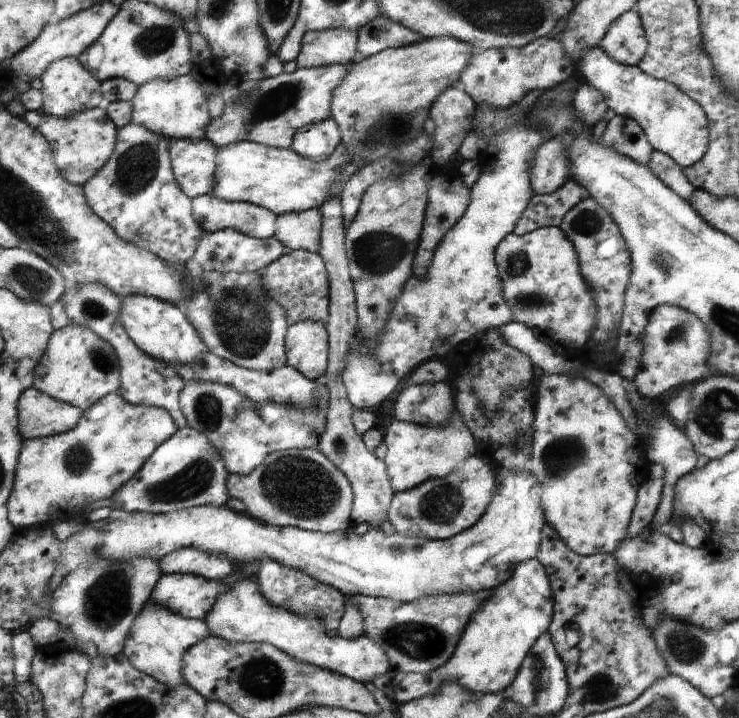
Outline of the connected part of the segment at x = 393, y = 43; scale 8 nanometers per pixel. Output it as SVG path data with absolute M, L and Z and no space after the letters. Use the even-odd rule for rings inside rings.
M385 15L378 16L376 22L366 24L358 32L359 54L364 59L387 48L406 46L424 39L421 34L392 22Z

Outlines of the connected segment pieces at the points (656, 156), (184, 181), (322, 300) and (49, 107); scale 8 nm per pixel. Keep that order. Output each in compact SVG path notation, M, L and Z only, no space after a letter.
M653 150L647 167L651 168L651 171L661 181L664 181L664 184L672 189L672 192L677 193L684 200L690 202L690 198L695 192L695 187L692 186L687 176L684 176L683 168L676 164L676 161L672 160L671 156Z
M170 139L168 152L180 188L192 199L212 195L219 170L218 147L208 139Z
M307 250L289 251L282 258L260 271L264 290L270 296L270 302L276 302L284 308L288 326L312 320L326 326L330 314L330 277L327 274L326 263L319 253Z
M68 57L56 64L40 77L43 106L40 111L53 117L70 118L76 112L104 105L102 82L77 58Z

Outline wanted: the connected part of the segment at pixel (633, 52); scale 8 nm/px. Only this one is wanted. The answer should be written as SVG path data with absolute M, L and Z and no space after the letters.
M636 11L625 12L611 24L600 48L620 64L636 66L647 55L648 40L643 20Z

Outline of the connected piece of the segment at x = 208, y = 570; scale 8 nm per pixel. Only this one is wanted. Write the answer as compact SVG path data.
M180 548L160 558L163 574L193 574L208 580L226 580L232 574L232 562L226 556L214 556L196 548Z

